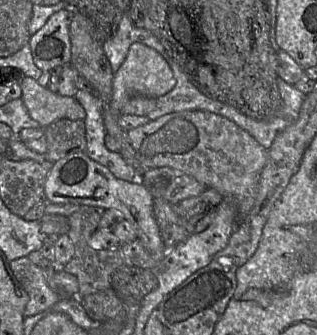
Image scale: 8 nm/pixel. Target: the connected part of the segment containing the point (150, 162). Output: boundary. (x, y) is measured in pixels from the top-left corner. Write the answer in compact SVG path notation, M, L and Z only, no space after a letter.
M204 110L172 112L127 131L139 170L169 167L218 191L236 208L238 225L252 210L268 151L233 121Z

